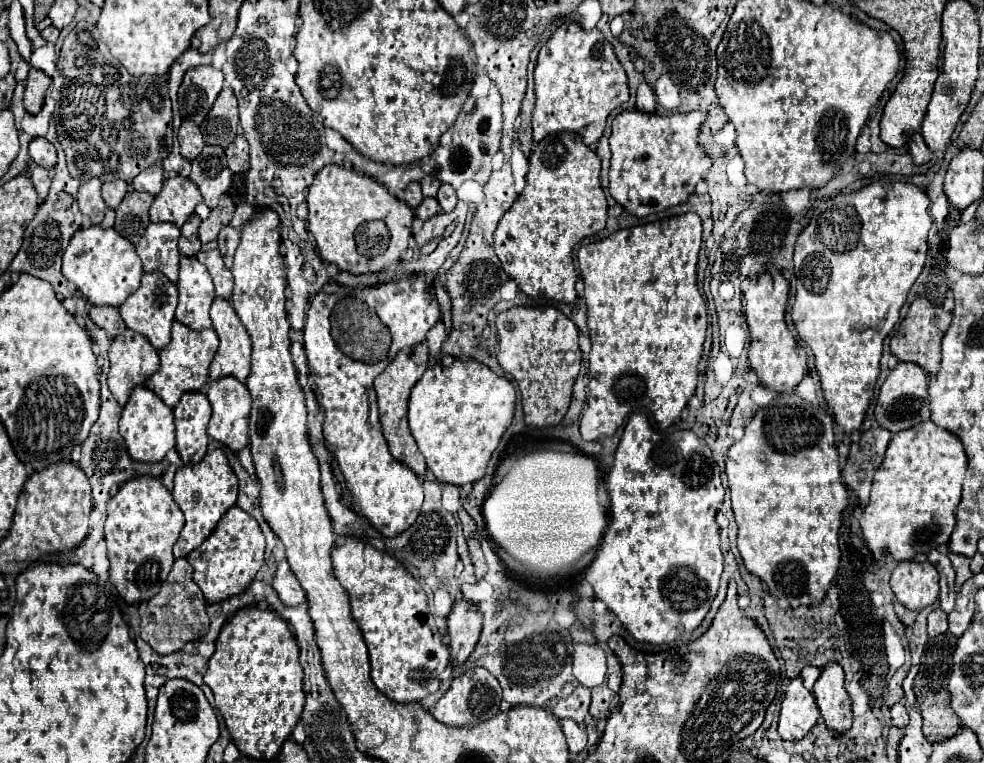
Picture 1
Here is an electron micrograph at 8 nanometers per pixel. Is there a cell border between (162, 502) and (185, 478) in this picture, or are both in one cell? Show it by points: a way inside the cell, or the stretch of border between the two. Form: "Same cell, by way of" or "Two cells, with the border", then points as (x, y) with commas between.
Two cells, with the border (171, 489), (176, 504), (178, 504), (185, 516), (184, 527), (173, 547), (175, 559)

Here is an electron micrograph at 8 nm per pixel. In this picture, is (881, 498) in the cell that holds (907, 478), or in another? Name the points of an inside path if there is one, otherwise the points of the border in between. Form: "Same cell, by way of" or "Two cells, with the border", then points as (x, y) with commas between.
Same cell, by way of (894, 485)

